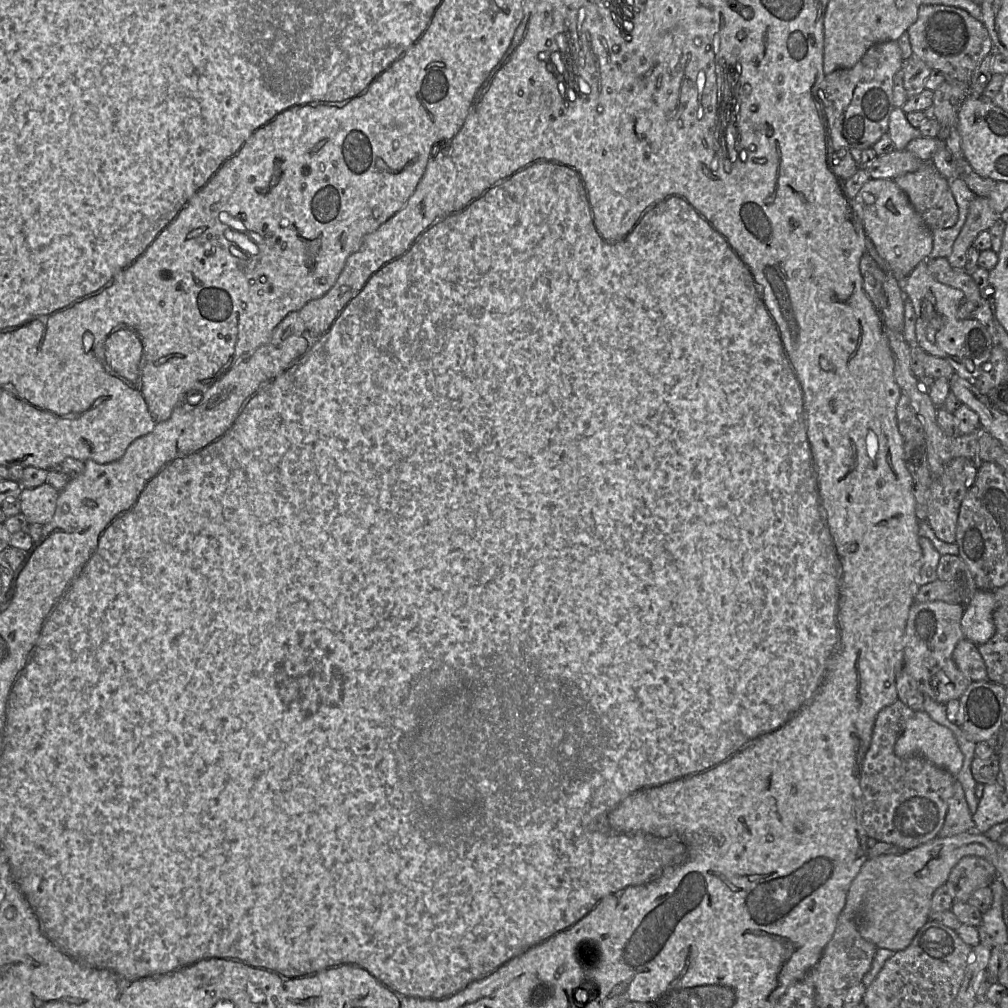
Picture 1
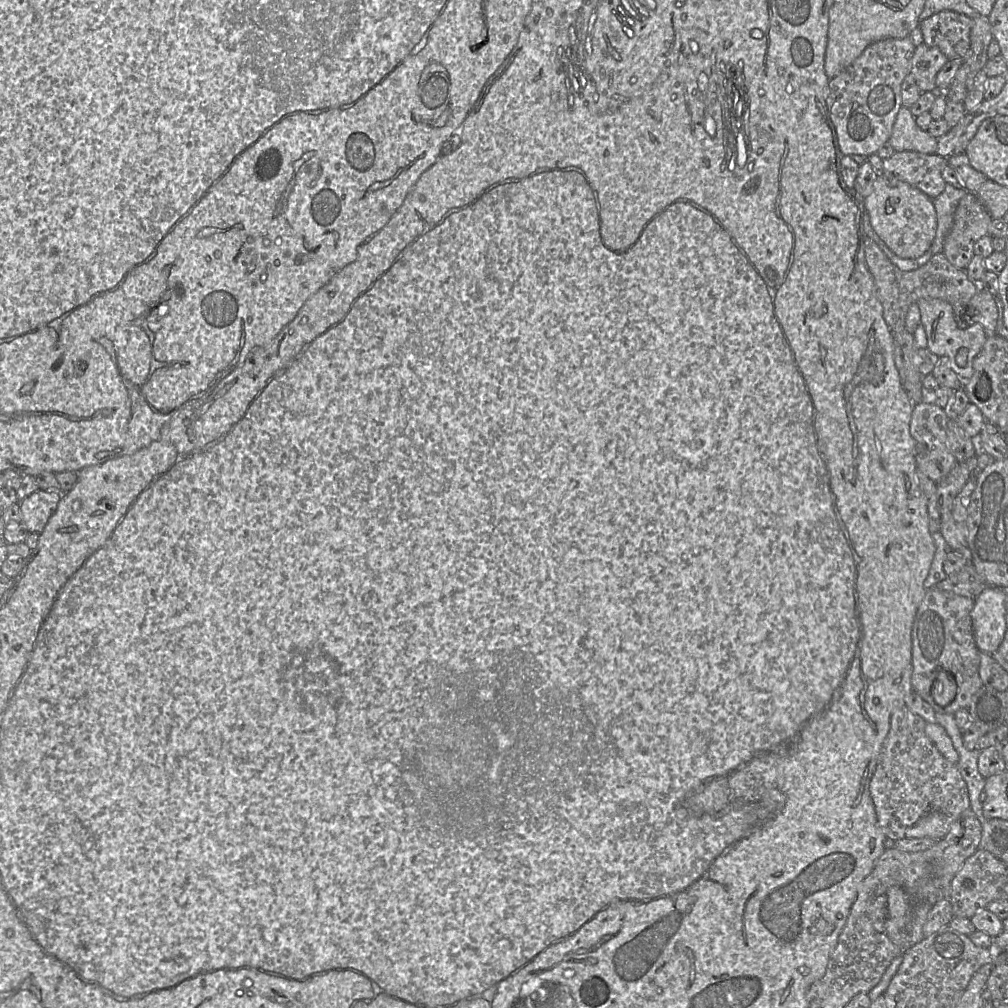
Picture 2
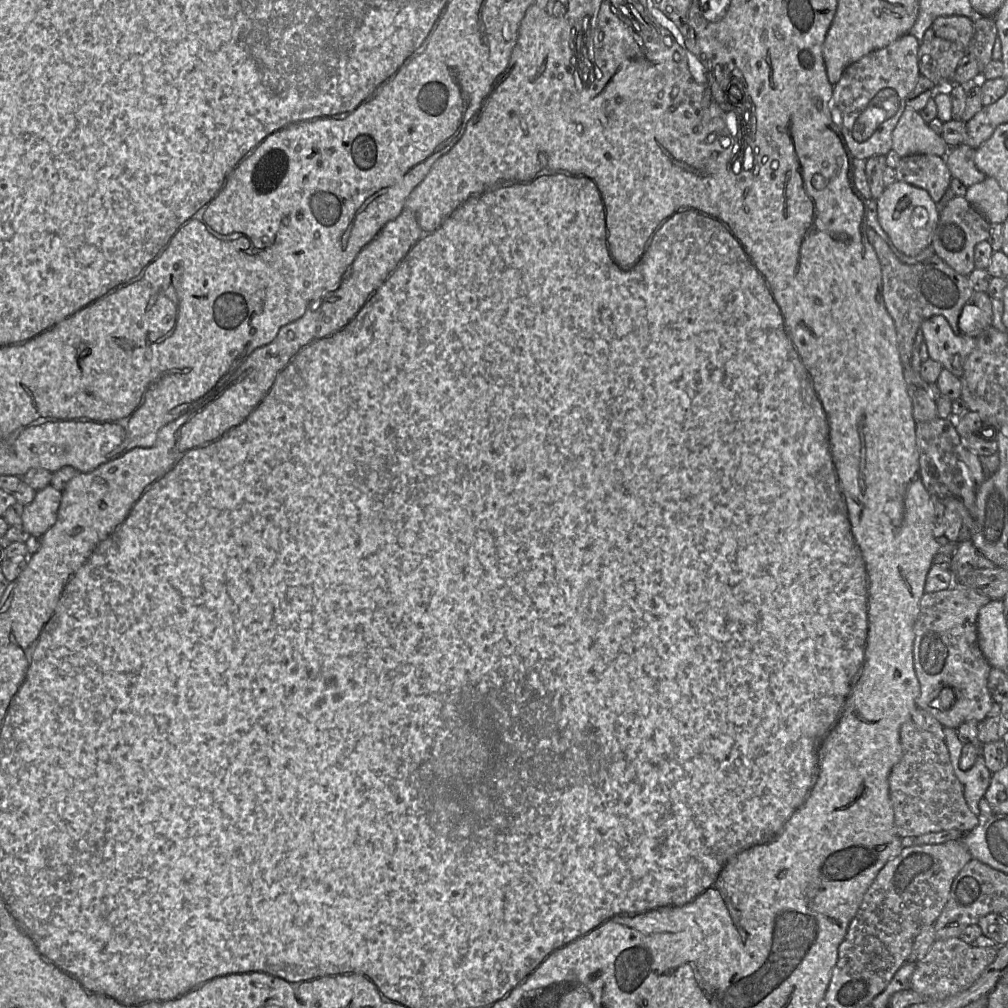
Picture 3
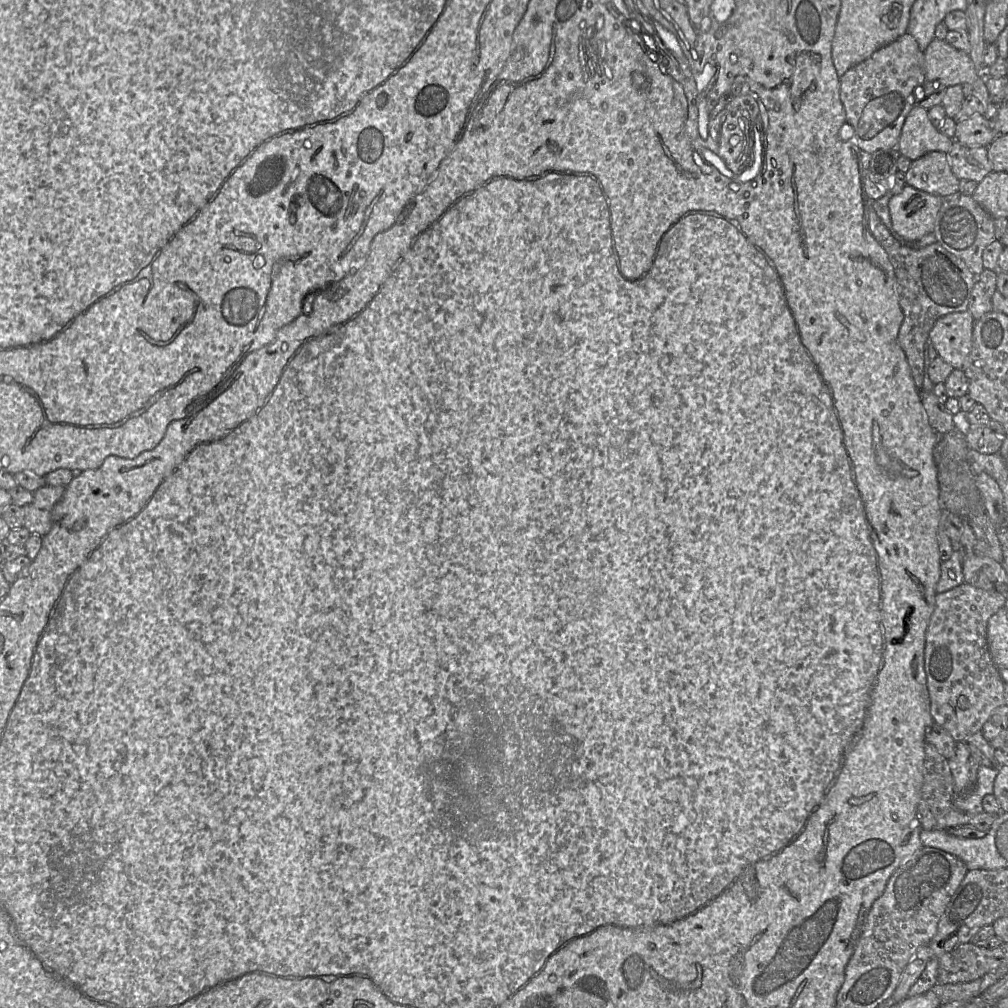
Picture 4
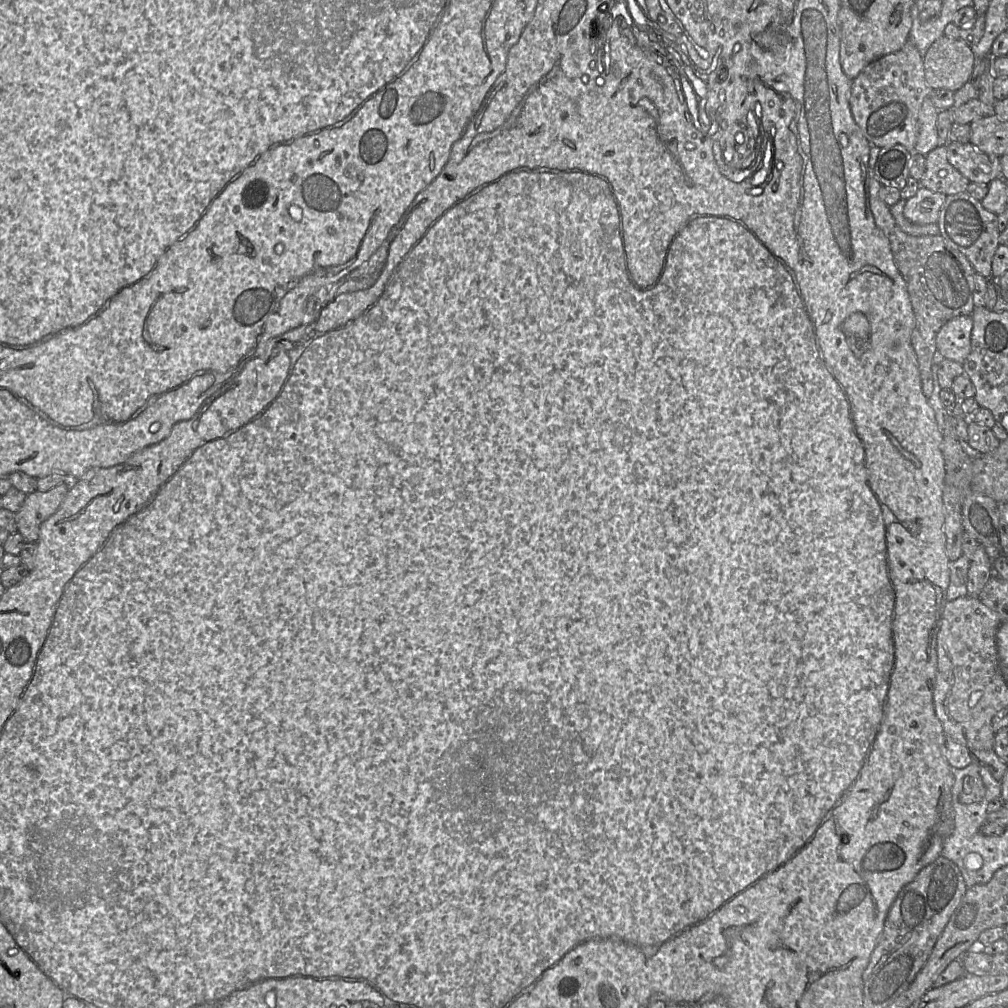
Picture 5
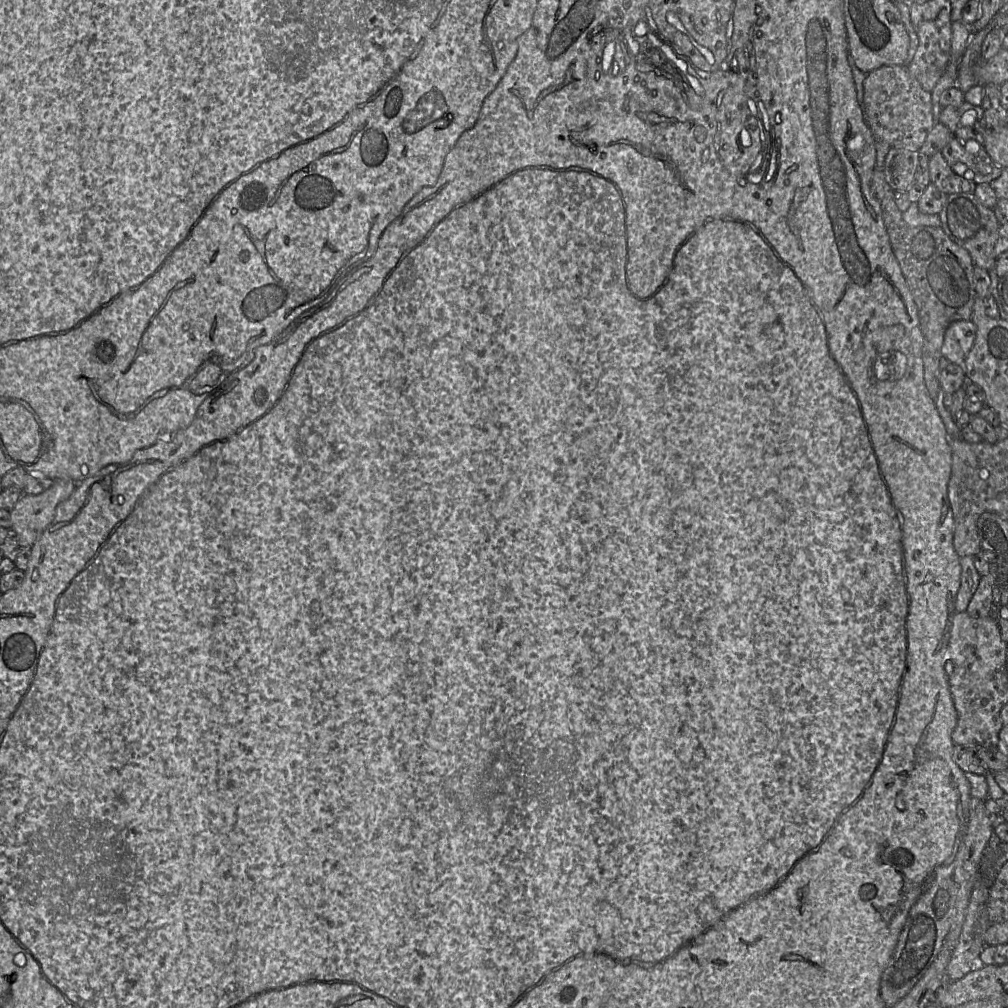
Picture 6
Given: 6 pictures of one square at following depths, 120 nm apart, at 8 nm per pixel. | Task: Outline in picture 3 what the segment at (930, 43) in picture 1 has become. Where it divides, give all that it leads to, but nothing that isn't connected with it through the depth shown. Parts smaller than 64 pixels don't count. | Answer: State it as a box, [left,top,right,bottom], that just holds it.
[931,15,974,50]

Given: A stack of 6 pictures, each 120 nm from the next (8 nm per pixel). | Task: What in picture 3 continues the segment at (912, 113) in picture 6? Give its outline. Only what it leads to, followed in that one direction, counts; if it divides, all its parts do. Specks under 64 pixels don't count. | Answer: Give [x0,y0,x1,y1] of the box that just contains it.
[831,35,920,160]

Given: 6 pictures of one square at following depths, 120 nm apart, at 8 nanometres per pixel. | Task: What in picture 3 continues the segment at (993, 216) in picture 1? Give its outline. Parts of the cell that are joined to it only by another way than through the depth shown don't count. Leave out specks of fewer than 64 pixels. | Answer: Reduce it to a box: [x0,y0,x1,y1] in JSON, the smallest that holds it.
[932,196,991,276]

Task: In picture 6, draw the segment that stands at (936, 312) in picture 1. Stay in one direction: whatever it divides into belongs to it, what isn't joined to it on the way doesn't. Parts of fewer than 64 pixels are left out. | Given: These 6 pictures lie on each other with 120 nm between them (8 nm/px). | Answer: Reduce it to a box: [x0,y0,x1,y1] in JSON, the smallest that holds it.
[942,321,977,367]

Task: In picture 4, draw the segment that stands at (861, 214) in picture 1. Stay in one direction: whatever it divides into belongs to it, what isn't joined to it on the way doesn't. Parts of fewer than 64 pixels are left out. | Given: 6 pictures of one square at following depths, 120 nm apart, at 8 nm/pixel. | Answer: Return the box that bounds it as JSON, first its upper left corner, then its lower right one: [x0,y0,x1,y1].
[889,185,943,241]

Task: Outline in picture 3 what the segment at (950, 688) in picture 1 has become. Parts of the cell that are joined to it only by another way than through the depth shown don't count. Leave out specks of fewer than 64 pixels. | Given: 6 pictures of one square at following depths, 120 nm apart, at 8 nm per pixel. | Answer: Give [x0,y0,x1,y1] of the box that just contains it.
[914,585,994,729]

